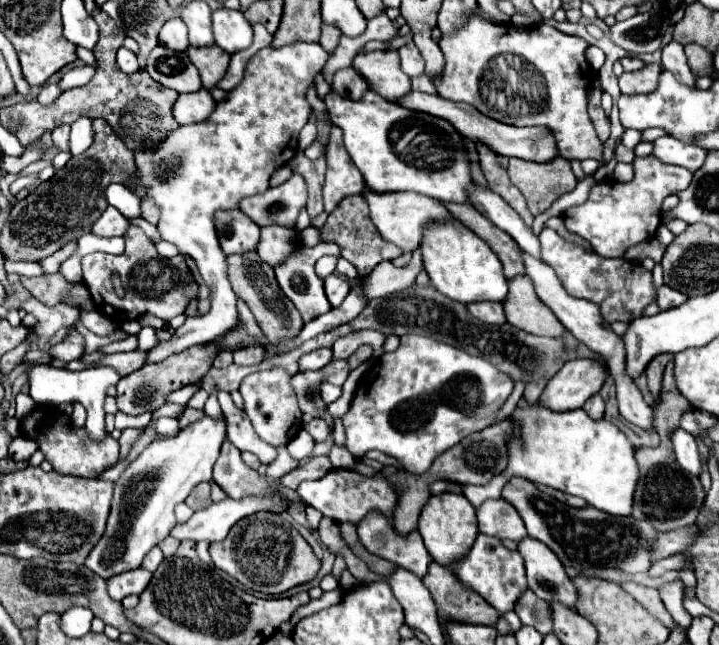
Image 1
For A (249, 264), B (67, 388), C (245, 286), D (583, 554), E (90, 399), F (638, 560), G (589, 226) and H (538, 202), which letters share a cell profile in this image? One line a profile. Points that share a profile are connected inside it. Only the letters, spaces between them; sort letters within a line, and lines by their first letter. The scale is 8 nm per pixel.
A C
B E
D F
G
H

